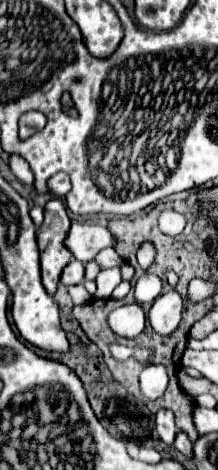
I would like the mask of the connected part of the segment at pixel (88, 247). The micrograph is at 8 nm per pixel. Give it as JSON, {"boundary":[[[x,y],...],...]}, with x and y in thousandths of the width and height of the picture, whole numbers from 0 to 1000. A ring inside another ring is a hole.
{"boundary":[[[330,474],[330,487],[303,504],[303,526],[339,543],[339,551],[404,560],[422,555],[468,530],[523,526],[532,509],[514,509],[514,496],[468,479],[413,479],[413,474]]]}

